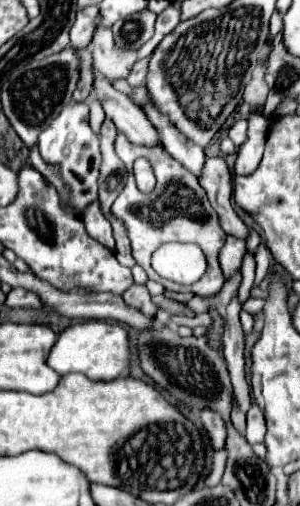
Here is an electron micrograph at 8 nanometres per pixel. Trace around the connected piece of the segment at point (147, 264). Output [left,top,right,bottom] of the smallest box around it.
[111,133,225,295]

